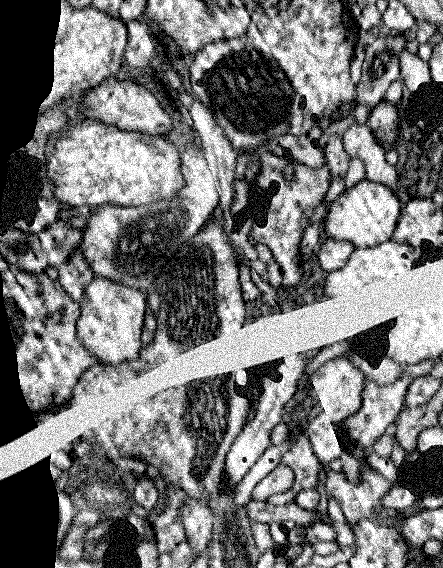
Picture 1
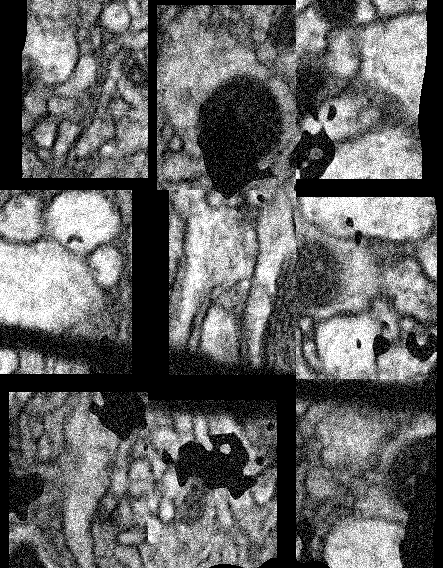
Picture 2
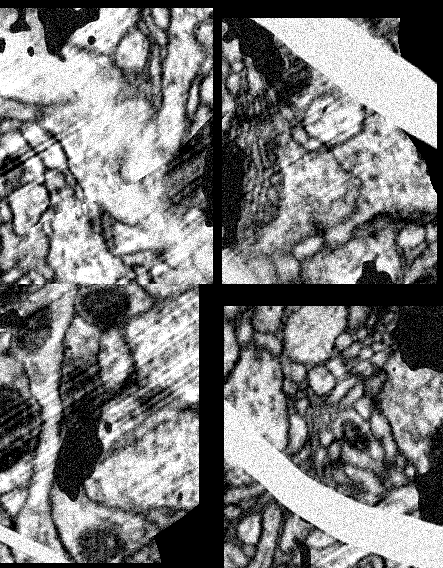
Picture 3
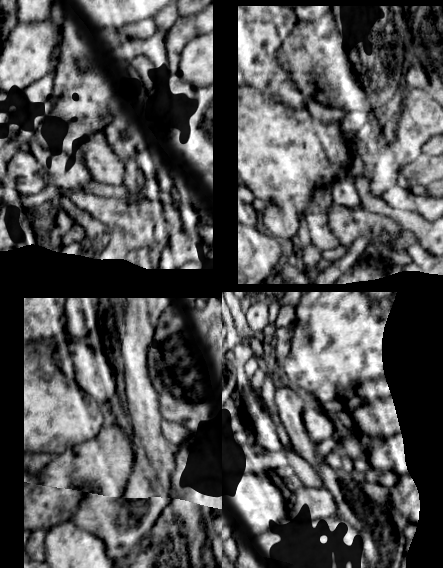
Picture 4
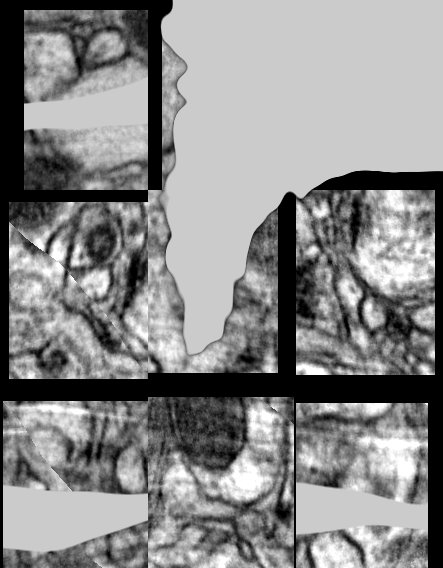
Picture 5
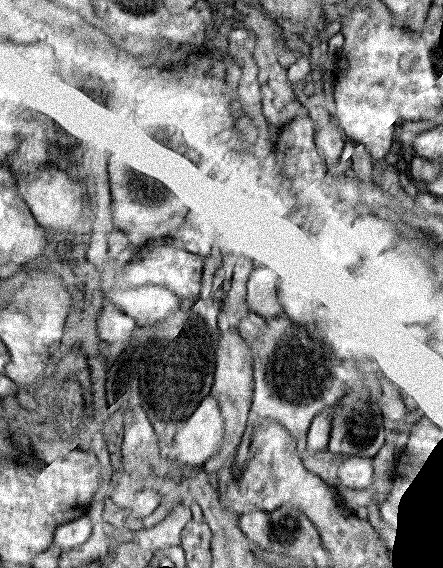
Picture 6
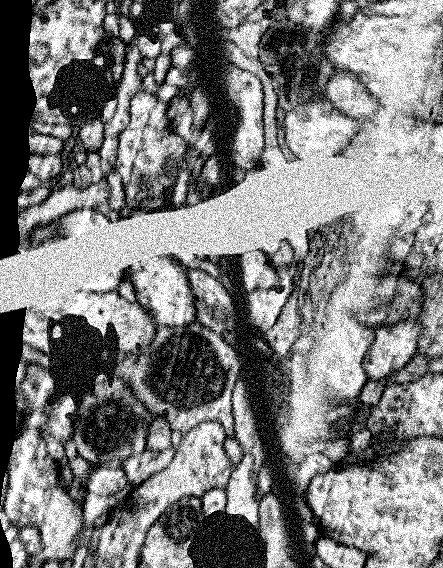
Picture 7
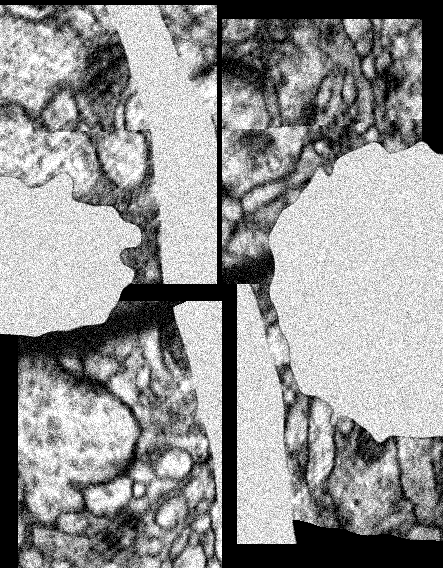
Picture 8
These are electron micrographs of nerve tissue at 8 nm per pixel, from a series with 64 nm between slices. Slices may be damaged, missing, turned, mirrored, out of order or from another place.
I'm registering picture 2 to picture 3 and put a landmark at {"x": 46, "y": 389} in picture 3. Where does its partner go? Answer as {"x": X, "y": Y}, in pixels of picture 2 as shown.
{"x": 293, "y": 93}

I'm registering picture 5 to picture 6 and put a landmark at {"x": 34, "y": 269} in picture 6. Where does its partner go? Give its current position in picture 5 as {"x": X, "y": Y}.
{"x": 384, "y": 428}

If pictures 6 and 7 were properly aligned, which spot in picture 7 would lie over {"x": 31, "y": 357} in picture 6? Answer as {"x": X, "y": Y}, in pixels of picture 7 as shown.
{"x": 339, "y": 364}

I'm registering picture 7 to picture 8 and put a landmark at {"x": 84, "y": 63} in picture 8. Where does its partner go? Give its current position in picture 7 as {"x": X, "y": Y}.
{"x": 314, "y": 48}

